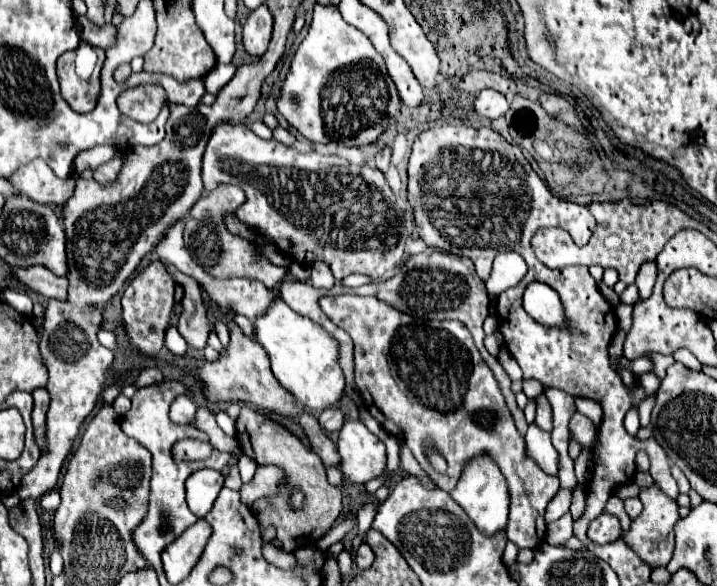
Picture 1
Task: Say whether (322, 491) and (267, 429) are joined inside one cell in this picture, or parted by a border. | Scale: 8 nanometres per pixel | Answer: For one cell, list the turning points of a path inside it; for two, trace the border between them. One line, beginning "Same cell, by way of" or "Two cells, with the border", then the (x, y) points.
Same cell, by way of (310, 490)

